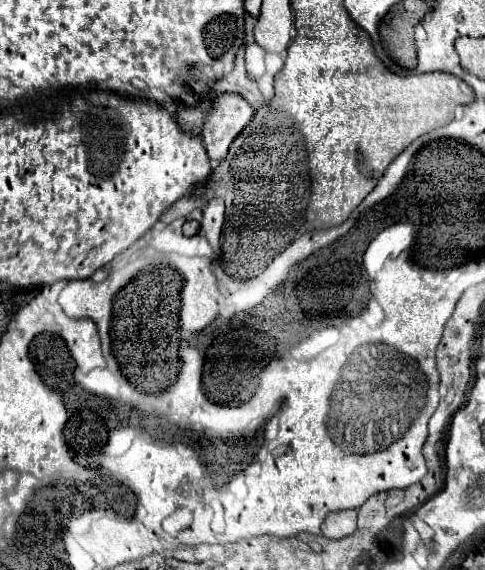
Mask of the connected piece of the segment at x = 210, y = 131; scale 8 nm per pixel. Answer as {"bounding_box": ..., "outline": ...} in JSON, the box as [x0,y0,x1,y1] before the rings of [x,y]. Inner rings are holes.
{"bounding_box":[203,93,257,159],"outline":[[[219,93],[203,123],[203,143],[209,159],[225,159],[233,139],[257,113],[239,93]]]}

